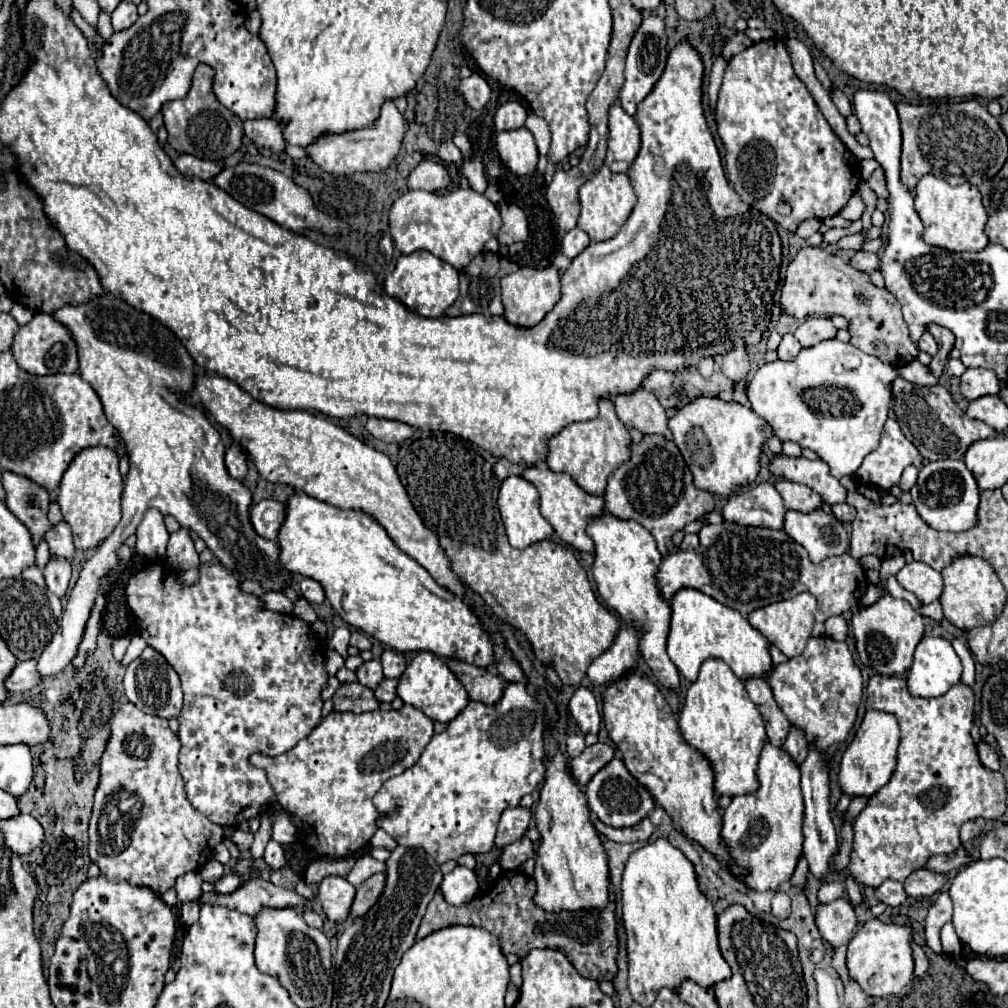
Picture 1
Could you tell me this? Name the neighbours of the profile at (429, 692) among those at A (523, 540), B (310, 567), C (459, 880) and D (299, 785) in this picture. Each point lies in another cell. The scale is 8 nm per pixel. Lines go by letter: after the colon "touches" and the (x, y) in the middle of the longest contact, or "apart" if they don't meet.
A: apart
B: touches (431, 652)
C: apart
D: touches (421, 710)

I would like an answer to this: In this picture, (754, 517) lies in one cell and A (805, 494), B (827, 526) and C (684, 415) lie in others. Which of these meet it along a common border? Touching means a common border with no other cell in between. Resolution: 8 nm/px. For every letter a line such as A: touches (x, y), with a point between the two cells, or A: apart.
A: touches (781, 496)
B: touches (783, 519)
C: touches (738, 491)

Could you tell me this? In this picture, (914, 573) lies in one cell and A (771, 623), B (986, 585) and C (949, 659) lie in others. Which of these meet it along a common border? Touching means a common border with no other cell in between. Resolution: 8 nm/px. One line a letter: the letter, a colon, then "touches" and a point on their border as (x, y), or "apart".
A: apart
B: touches (942, 585)
C: apart

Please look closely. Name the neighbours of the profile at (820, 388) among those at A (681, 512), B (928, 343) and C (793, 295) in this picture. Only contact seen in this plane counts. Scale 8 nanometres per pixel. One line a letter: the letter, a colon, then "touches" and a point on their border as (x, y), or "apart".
A: apart
B: apart
C: touches (872, 354)

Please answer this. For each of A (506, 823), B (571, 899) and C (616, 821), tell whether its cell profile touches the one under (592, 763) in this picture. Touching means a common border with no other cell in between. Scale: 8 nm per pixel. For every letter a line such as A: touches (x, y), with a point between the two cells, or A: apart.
A: apart
B: touches (573, 777)
C: touches (598, 770)

